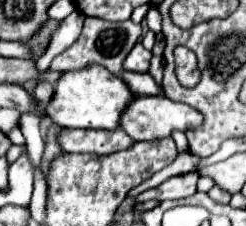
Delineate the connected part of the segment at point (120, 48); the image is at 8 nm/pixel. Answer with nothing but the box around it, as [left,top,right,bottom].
[51,17,143,75]

